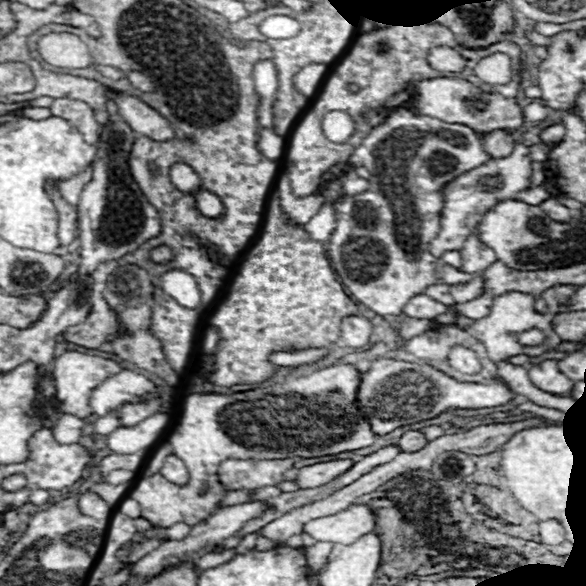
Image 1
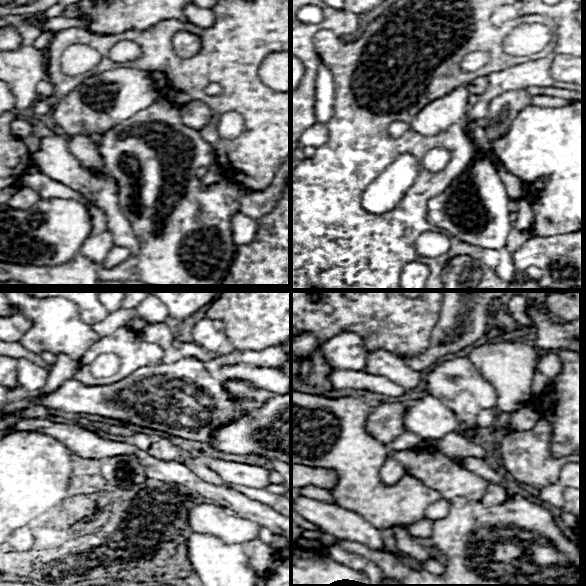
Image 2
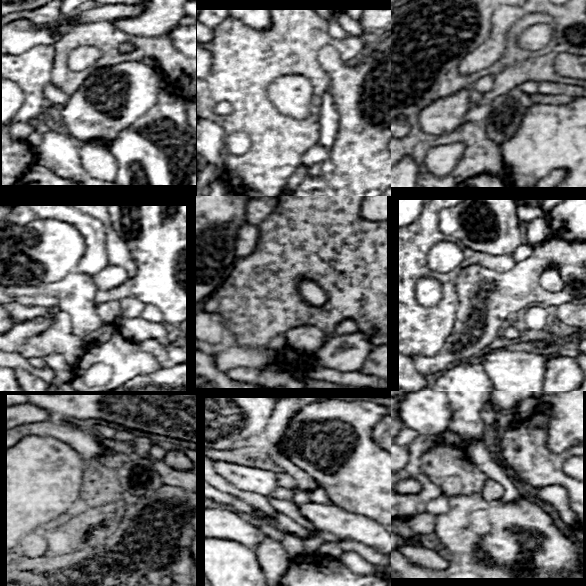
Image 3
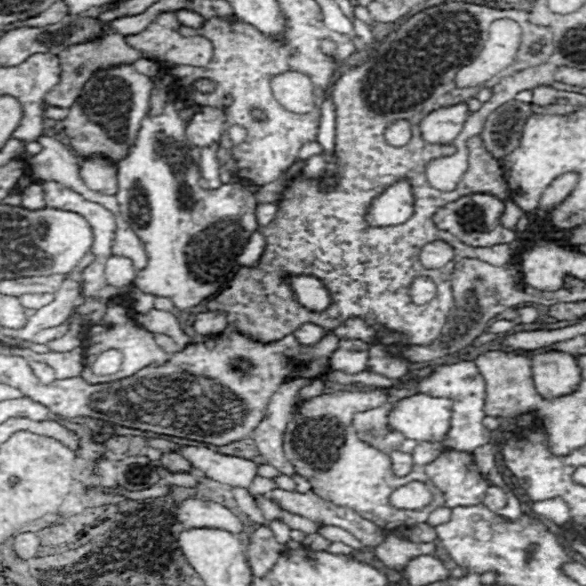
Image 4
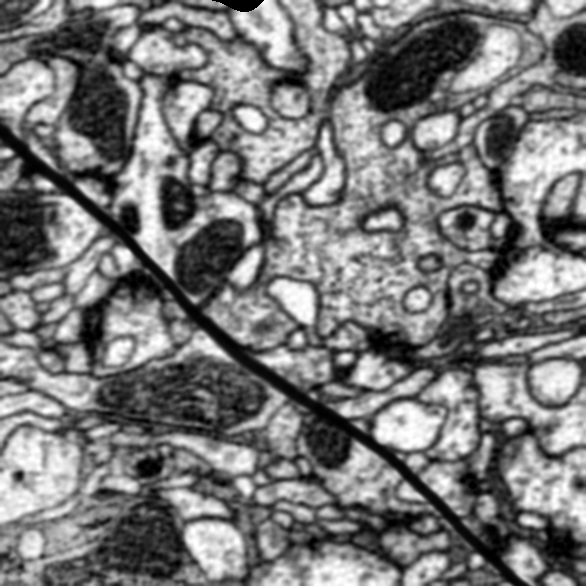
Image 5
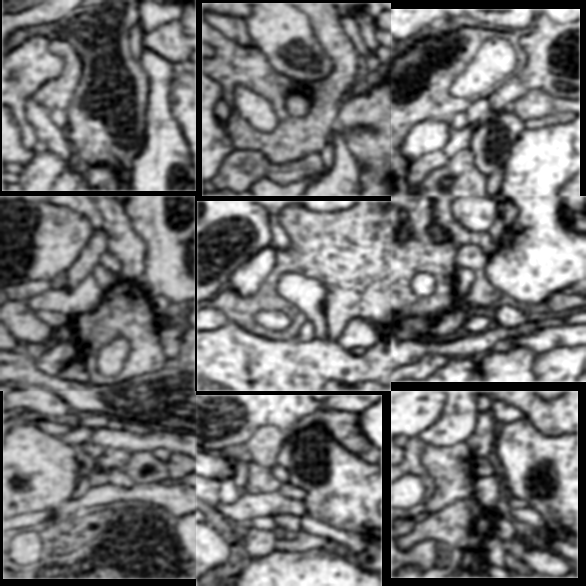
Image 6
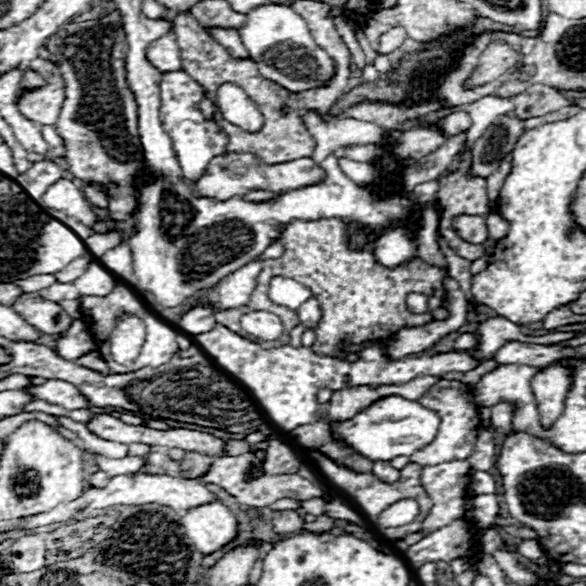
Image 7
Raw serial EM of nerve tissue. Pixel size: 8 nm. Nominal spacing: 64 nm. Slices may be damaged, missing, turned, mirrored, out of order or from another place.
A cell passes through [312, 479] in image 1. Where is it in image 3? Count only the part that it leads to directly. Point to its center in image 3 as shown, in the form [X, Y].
[253, 479]

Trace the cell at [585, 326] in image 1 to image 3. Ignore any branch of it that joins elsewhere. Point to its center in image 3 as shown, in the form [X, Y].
[10, 343]

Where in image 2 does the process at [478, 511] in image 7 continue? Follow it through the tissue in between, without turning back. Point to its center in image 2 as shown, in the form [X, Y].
[494, 496]

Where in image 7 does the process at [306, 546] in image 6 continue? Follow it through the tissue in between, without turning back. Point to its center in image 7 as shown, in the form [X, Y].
[322, 525]

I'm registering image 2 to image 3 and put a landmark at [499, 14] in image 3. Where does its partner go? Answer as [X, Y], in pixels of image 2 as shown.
[494, 17]

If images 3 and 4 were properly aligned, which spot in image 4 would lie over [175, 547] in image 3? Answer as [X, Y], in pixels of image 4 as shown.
[168, 543]

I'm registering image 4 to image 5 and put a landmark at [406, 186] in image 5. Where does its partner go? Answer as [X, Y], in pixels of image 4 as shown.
[411, 181]

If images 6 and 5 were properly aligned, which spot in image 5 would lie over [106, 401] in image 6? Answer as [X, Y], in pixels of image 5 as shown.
[111, 401]

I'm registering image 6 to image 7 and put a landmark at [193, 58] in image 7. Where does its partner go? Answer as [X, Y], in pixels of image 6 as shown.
[206, 53]

